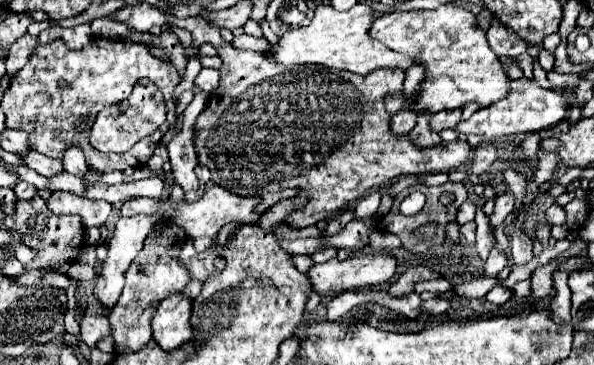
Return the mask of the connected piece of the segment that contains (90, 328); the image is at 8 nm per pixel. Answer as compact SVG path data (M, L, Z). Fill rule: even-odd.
M91 314L91 316L83 316L79 322L81 328L81 336L79 340L85 342L89 348L95 348L97 340L109 336L109 318L103 314Z

